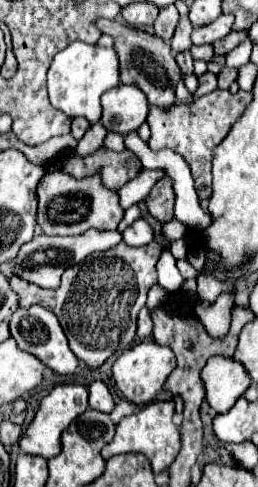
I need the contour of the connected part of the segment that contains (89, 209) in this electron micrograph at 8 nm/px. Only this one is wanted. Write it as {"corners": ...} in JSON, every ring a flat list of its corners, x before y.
{"corners":[[62,170,46,172,38,184,38,214,36,224,46,236,76,236,90,228,96,230,116,230,122,220,124,210,118,204,118,192,102,188,98,176,74,180]]}

